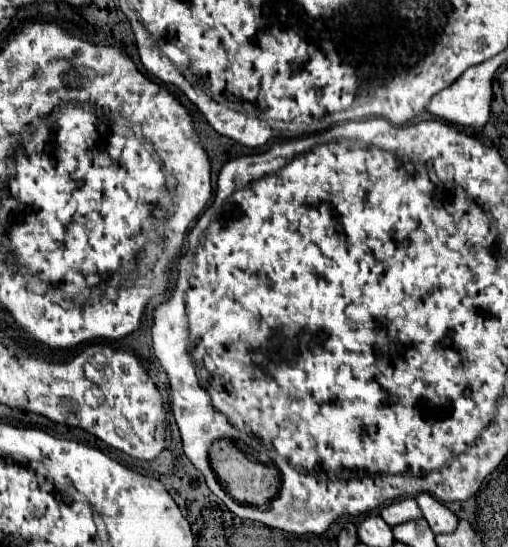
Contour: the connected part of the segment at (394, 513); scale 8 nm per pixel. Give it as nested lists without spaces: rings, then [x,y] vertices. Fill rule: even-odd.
[[[406,497],[406,499],[398,499],[398,501],[392,501],[390,505],[386,505],[380,511],[380,517],[388,525],[398,525],[398,523],[404,523],[410,519],[418,519],[418,517],[422,517],[422,513],[418,511],[414,497]]]

